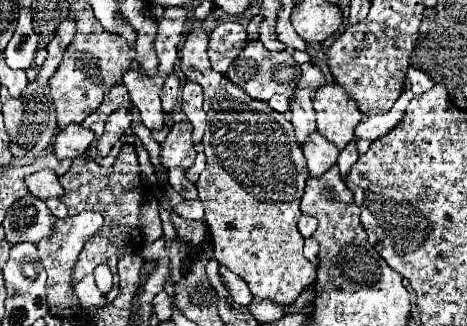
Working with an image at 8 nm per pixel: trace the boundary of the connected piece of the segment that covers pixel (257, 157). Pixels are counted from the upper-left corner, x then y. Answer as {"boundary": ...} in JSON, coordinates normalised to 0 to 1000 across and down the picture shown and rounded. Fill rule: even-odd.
{"boundary":[[[422,74],[396,110],[388,153],[388,215],[405,245],[435,264],[439,294],[448,387],[435,417],[435,454],[443,479],[443,515],[418,571],[439,632],[439,687],[456,730],[460,791],[473,816],[486,816],[503,840],[520,847],[550,920],[580,914],[602,933],[623,933],[657,877],[675,865],[675,810],[649,785],[653,730],[636,706],[636,675],[645,663],[640,620],[662,546],[649,460],[636,448],[627,380],[602,344],[589,344],[572,313],[533,301],[512,264],[490,252],[486,233],[452,209],[443,178],[443,135],[443,98]]]}

